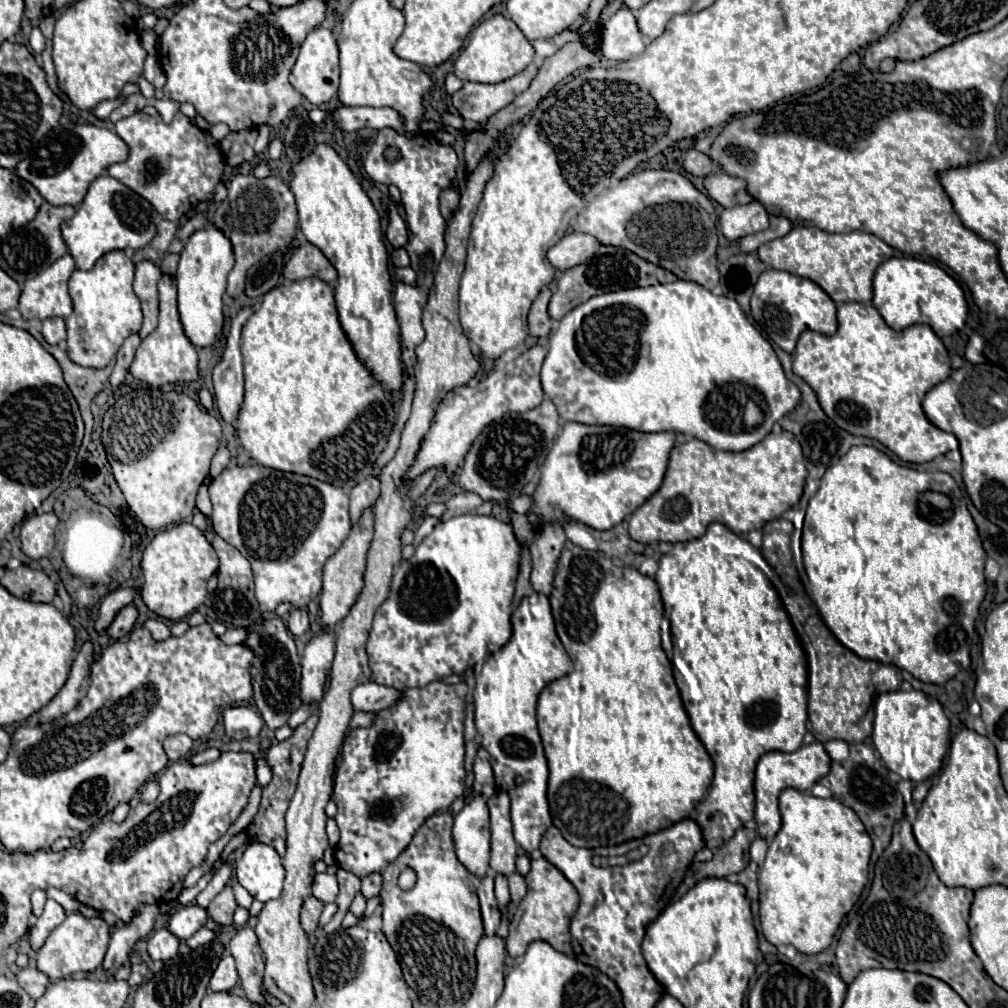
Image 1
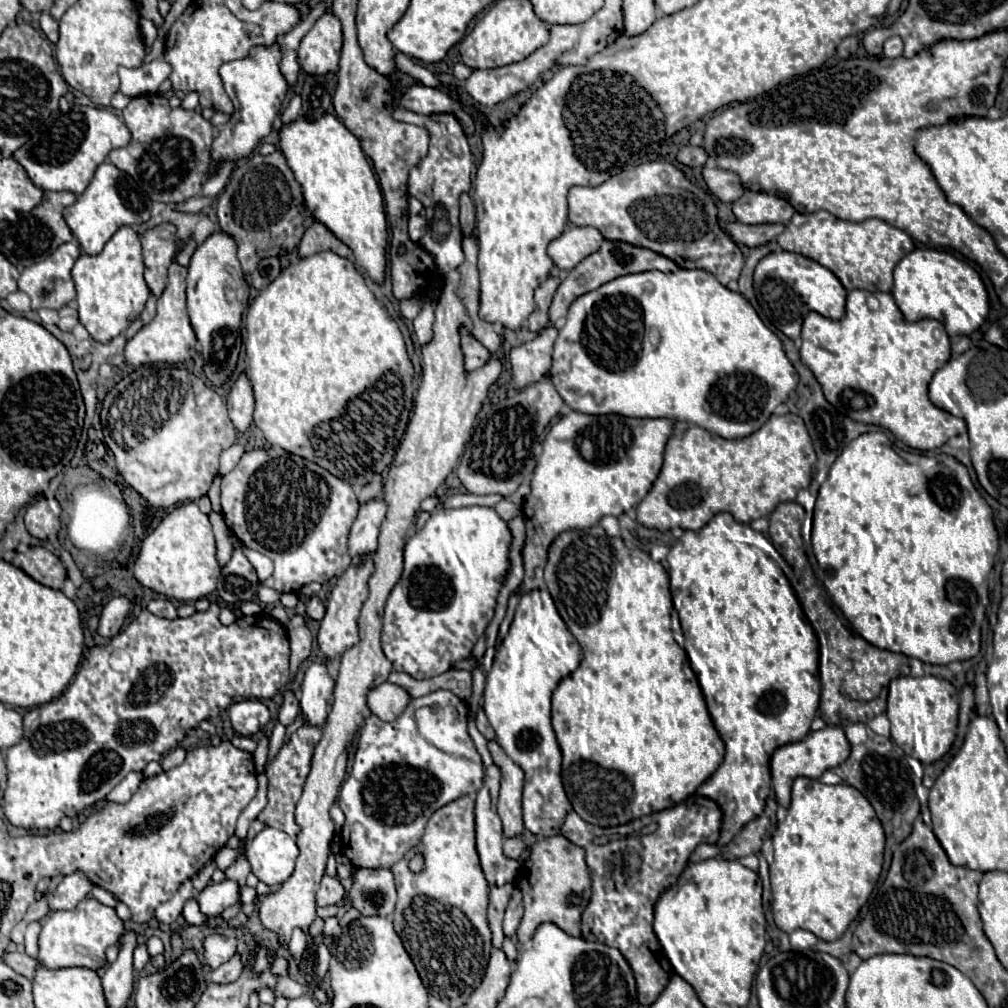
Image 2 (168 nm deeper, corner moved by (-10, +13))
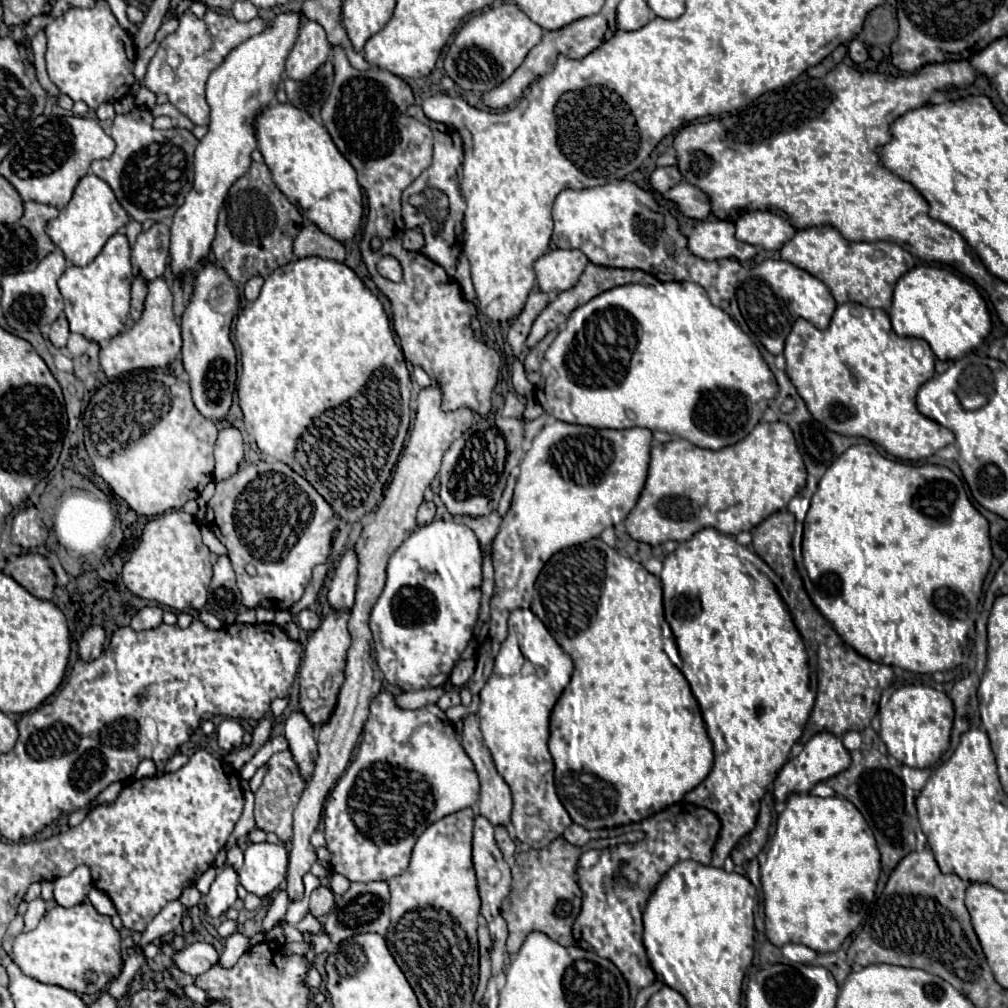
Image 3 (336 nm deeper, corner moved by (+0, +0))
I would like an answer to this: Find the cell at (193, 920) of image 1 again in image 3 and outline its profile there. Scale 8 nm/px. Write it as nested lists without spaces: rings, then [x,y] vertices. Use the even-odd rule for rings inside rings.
[[[223,866],[221,870],[217,870],[217,876],[211,884],[211,890],[205,896],[205,906],[207,906],[209,916],[217,918],[235,904],[237,884],[239,884],[239,876],[237,876],[233,866]]]

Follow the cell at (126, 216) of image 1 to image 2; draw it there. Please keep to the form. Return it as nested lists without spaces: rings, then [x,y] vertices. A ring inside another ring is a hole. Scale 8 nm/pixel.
[[[101,163],[89,187],[77,197],[77,201],[71,207],[63,211],[63,217],[71,233],[77,237],[81,249],[87,255],[97,255],[119,227],[147,223],[151,217],[151,203],[153,201],[149,199],[149,195],[135,183],[131,175],[117,169],[113,163]]]

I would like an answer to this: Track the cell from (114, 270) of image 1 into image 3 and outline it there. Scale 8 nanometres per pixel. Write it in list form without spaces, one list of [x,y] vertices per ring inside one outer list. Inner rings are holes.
[[[113,234],[99,256],[79,268],[79,266],[69,266],[63,276],[59,278],[59,290],[63,294],[65,302],[65,316],[69,320],[71,332],[83,334],[87,340],[93,342],[107,342],[117,332],[125,328],[127,316],[129,316],[129,294],[131,294],[131,280],[133,280],[133,270],[131,270],[131,246],[127,242],[125,234]]]

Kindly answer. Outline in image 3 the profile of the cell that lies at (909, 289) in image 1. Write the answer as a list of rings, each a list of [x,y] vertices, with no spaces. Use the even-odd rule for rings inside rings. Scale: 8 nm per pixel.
[[[915,266],[899,278],[889,318],[899,336],[929,342],[933,354],[945,362],[959,360],[965,352],[977,348],[991,332],[991,316],[979,290],[959,276],[933,266]]]

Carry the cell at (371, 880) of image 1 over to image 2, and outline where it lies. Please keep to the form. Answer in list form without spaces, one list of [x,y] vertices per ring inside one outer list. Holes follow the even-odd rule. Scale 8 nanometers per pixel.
[[[359,869],[353,881],[349,899],[361,915],[387,917],[393,913],[397,893],[389,869]]]

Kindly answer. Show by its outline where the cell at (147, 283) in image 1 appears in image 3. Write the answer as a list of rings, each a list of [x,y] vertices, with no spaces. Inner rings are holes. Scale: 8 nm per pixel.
[[[155,222],[147,232],[137,236],[131,252],[133,270],[147,282],[161,278],[169,260],[169,228],[163,222]]]

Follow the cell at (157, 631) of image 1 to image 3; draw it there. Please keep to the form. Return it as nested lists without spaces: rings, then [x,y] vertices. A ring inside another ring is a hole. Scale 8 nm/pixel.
[[[147,606],[143,610],[139,610],[133,618],[131,618],[131,628],[135,632],[141,632],[141,630],[151,630],[151,628],[157,628],[163,620],[161,620],[161,614],[163,610],[159,606]]]

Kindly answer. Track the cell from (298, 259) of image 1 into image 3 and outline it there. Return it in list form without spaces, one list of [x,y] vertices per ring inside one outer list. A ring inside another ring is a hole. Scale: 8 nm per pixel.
[[[305,224],[299,236],[295,238],[295,256],[305,258],[305,256],[321,256],[329,260],[343,262],[345,260],[345,246],[331,238],[329,234],[321,232],[319,226],[315,224]]]

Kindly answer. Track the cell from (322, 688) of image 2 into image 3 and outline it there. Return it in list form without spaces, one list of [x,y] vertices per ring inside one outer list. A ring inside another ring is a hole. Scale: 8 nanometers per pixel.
[[[293,712],[285,720],[285,738],[289,742],[289,752],[293,754],[301,778],[309,782],[317,758],[317,740],[313,726],[309,720],[305,720],[305,716],[301,716],[301,712]]]

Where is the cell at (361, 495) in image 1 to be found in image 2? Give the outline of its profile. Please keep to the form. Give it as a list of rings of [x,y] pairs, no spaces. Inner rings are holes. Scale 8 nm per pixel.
[[[381,497],[361,503],[359,515],[357,515],[357,519],[351,527],[351,535],[349,535],[351,557],[359,557],[359,555],[365,555],[365,553],[377,549],[379,525],[383,521],[385,511],[387,511],[387,503]]]

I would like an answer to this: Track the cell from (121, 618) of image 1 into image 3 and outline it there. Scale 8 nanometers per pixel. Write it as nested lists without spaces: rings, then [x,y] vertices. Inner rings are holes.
[[[101,626],[89,628],[79,640],[79,658],[83,662],[97,660],[97,656],[101,656],[103,652],[103,644],[105,644],[105,630]]]

